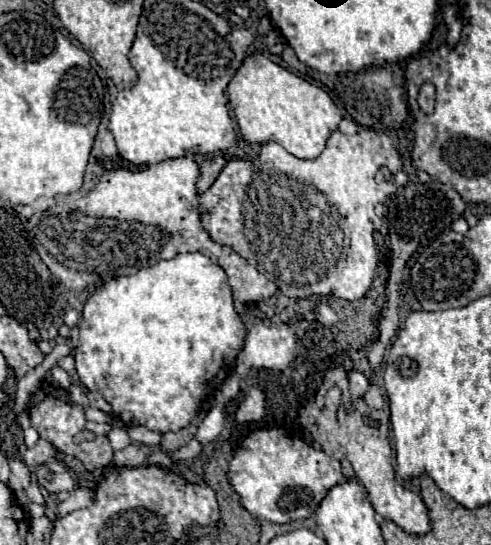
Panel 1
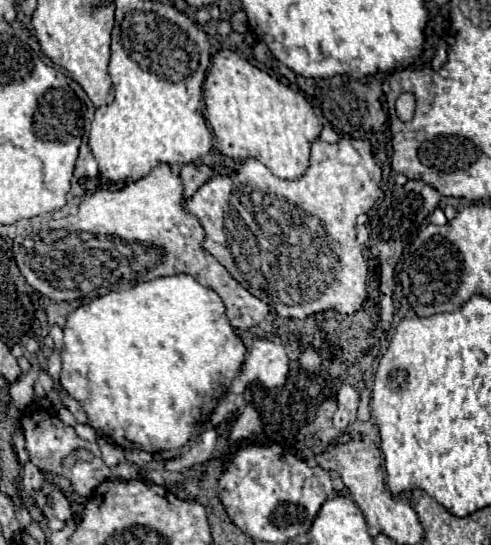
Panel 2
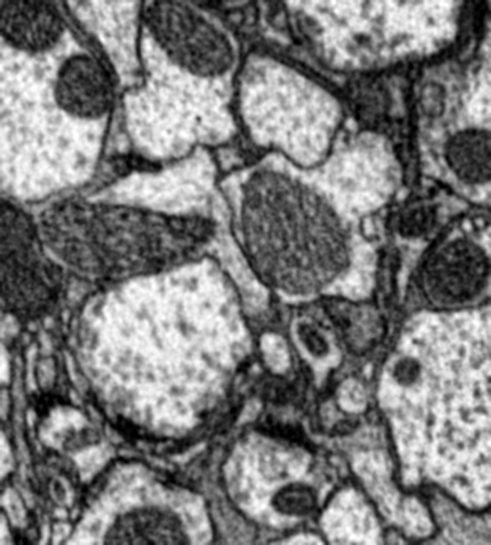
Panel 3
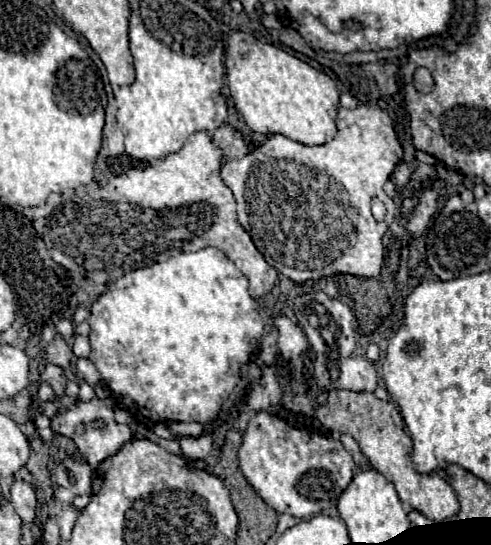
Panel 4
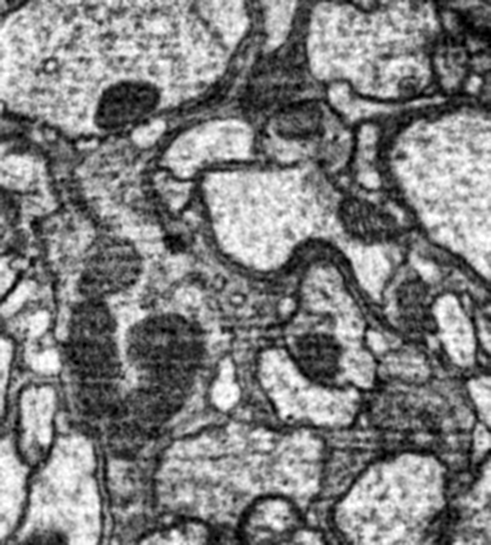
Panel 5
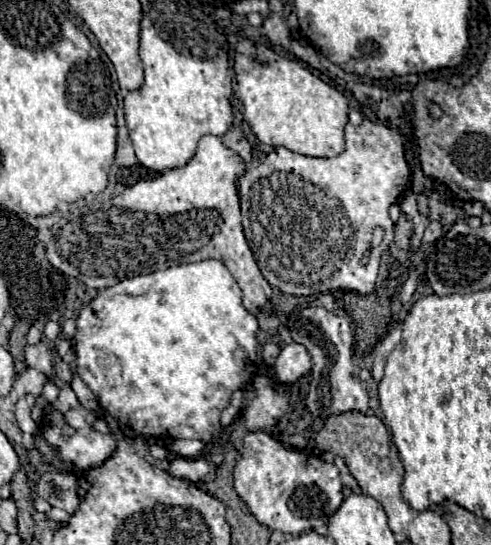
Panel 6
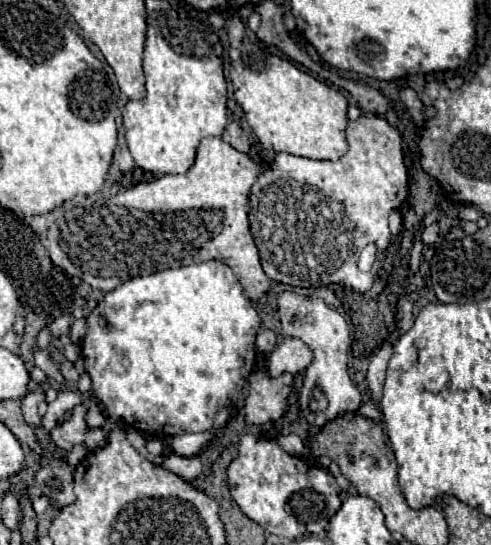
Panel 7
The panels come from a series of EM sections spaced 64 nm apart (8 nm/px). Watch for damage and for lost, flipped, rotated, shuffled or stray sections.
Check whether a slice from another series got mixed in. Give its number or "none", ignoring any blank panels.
5

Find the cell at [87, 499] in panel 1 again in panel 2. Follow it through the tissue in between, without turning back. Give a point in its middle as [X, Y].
[59, 539]

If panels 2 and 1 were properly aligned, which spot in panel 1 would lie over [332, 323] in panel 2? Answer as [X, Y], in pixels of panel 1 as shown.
[336, 309]

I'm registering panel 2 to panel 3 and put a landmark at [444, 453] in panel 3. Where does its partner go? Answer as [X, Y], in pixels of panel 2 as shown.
[433, 460]

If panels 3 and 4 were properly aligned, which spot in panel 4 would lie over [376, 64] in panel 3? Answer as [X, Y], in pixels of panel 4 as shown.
[364, 47]

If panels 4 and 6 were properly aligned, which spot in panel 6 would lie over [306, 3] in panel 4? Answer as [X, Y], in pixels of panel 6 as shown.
[325, 21]

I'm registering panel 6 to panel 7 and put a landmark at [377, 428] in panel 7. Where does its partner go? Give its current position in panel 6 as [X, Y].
[380, 428]

